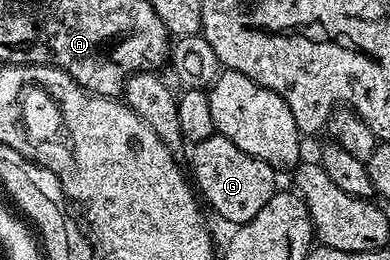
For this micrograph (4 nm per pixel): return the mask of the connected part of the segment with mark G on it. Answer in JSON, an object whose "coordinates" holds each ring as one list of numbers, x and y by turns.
{"coordinates":[[214,132,207,136,207,140,192,143,190,150,193,151,189,154,187,170,192,185,203,199,204,205,210,211,213,209,225,222,240,224,251,220,251,216,256,216,266,206,267,200,278,193,279,174,274,166,243,152,243,148,235,148,227,136]]}

